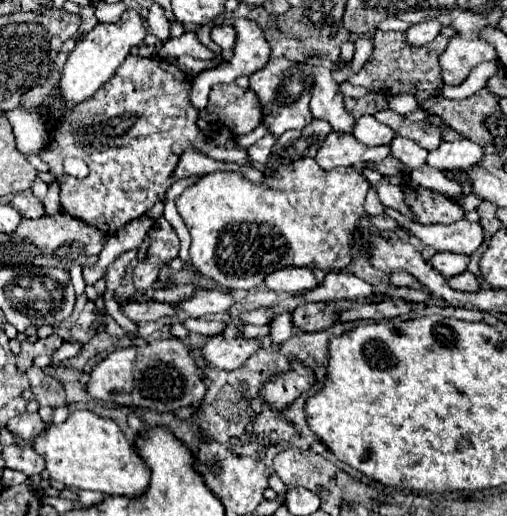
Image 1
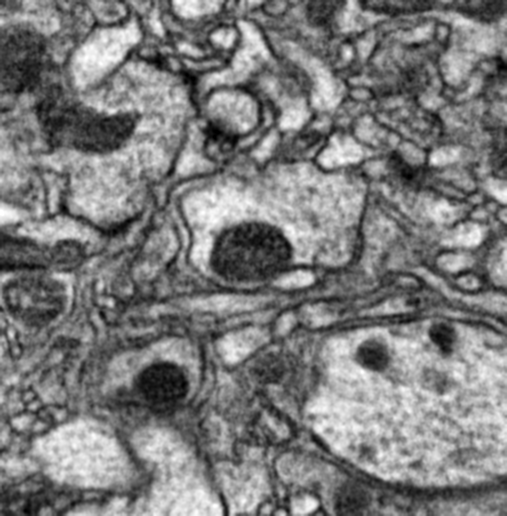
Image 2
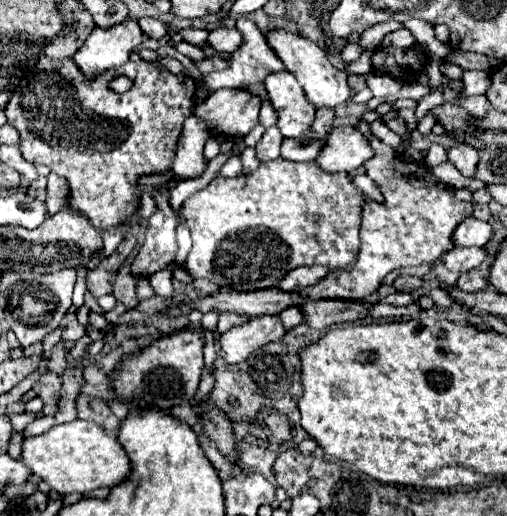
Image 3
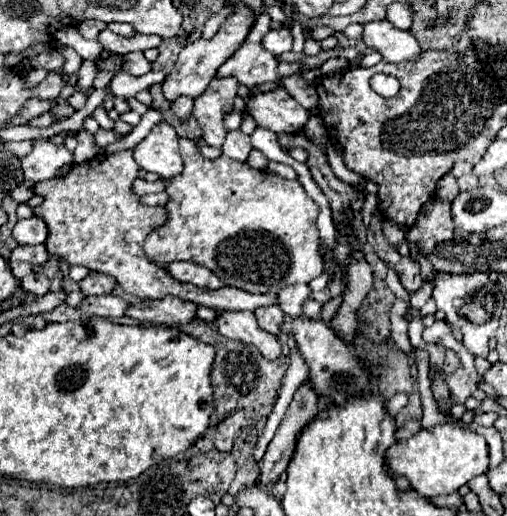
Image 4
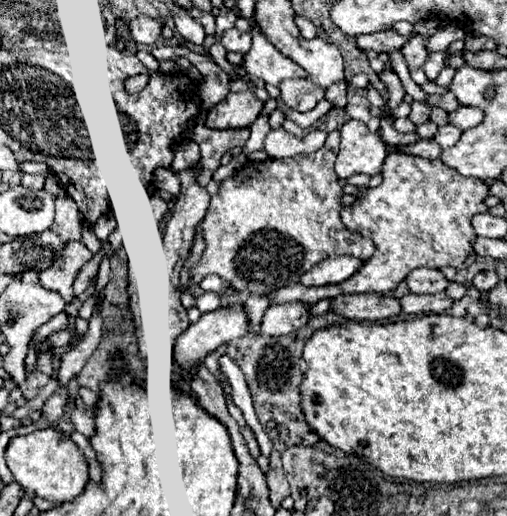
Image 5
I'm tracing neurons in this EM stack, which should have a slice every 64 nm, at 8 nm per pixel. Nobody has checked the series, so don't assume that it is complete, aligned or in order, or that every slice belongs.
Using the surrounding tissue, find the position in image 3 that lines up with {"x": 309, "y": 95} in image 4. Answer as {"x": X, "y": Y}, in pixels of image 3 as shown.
{"x": 197, "y": 95}

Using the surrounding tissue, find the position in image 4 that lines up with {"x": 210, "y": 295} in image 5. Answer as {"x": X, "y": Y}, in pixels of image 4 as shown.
{"x": 310, "y": 298}

